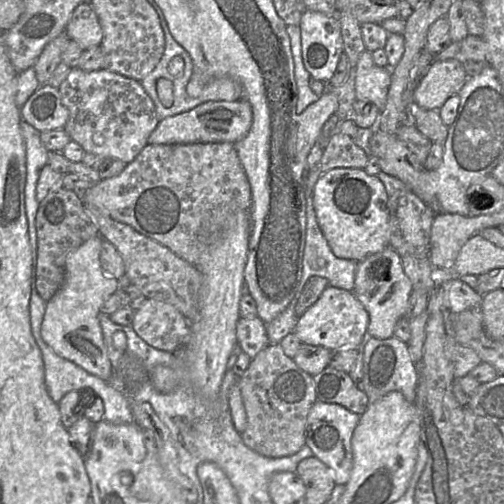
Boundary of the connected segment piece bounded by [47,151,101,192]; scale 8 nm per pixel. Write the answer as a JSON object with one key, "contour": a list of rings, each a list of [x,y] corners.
{"contour":[[[49,151],[47,164],[62,176],[63,187],[76,192],[84,192],[101,181],[98,170],[70,161],[61,152]]]}

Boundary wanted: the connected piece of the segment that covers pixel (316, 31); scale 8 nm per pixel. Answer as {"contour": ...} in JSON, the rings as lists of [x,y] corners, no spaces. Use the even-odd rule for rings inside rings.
{"contour":[[[306,10],[300,21],[302,59],[311,77],[328,83],[344,51],[337,15]]]}

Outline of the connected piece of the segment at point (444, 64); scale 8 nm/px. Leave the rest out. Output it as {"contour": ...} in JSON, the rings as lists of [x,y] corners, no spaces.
{"contour":[[[434,60],[414,92],[414,102],[423,109],[439,110],[448,98],[459,93],[467,79],[458,60]]]}

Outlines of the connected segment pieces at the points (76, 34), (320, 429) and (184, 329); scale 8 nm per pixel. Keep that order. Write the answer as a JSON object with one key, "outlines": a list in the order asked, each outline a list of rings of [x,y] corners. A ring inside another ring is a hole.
{"outlines":[[[[83,1],[74,9],[65,32],[83,50],[101,45],[103,31],[90,2]]],[[[316,401],[311,407],[305,426],[306,445],[315,457],[325,463],[334,474],[334,481],[346,485],[353,468],[351,439],[360,416],[335,403]]],[[[146,298],[135,310],[132,327],[150,346],[174,352],[190,337],[190,323],[173,305]]]]}

